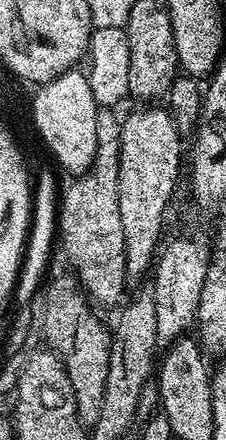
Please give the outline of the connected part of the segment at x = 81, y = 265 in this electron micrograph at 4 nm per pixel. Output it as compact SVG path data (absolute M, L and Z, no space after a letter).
M100 108L97 115L97 151L90 167L78 174L61 193L58 206L57 233L71 260L74 276L84 293L96 306L120 304L125 282L125 231L121 227L121 207L117 195L119 160L121 159L120 118L114 108Z

